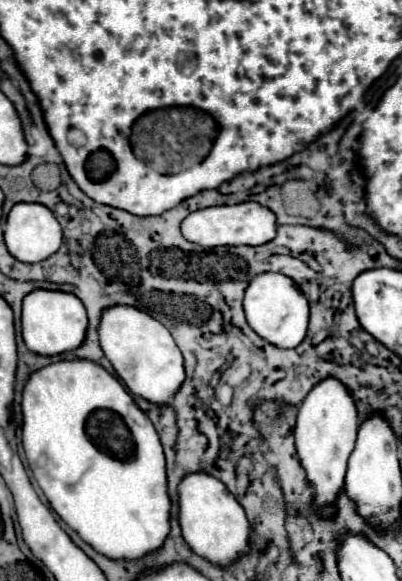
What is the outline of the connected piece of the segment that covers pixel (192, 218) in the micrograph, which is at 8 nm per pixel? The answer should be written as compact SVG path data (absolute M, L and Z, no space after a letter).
M242 202L234 206L212 206L188 214L182 220L182 236L202 248L216 246L262 246L276 236L276 216L258 202Z

